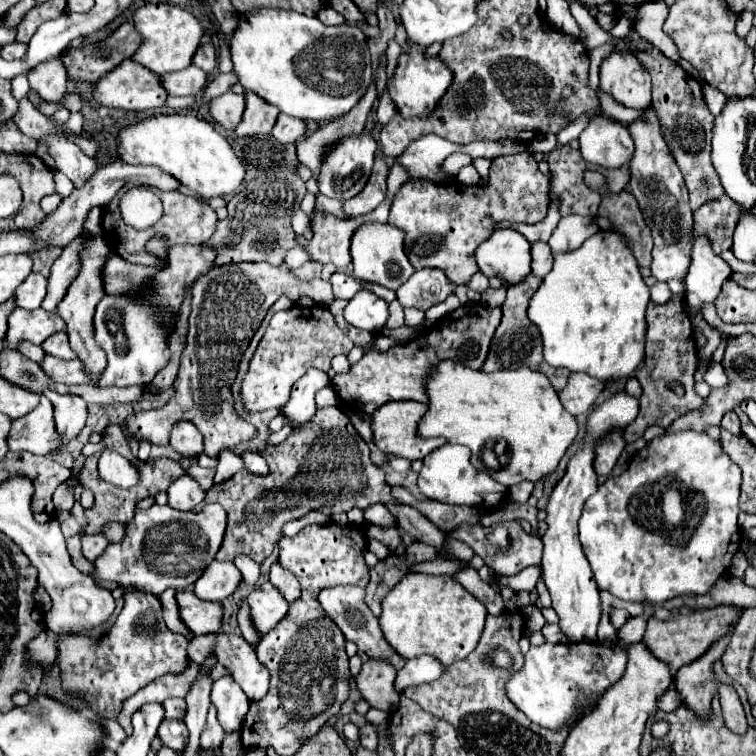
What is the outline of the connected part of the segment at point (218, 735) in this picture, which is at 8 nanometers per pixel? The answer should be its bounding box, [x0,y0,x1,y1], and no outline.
[200,707,224,749]

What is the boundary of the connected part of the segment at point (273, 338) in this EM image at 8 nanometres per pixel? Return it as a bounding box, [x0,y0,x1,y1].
[240,305,354,413]

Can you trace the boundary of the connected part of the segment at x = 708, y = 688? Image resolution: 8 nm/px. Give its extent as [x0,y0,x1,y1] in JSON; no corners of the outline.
[676,617,738,717]

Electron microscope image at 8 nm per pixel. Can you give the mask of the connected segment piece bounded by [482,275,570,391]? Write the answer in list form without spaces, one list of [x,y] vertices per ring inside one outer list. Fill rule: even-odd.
[[[528,275],[528,279],[524,279],[524,283],[518,283],[518,285],[512,285],[508,287],[508,295],[506,295],[506,301],[502,305],[502,321],[492,337],[492,347],[488,351],[488,359],[484,361],[484,371],[486,373],[492,373],[492,371],[504,371],[504,369],[518,369],[518,367],[530,367],[534,371],[540,371],[544,373],[552,387],[556,391],[562,391],[564,385],[568,383],[568,375],[570,371],[566,369],[554,369],[550,367],[544,357],[542,357],[542,339],[540,339],[540,333],[536,331],[536,325],[530,323],[528,315],[526,315],[526,309],[528,309],[528,301],[530,301],[530,295],[538,289],[538,285],[542,283],[540,277],[534,277],[534,275]]]

